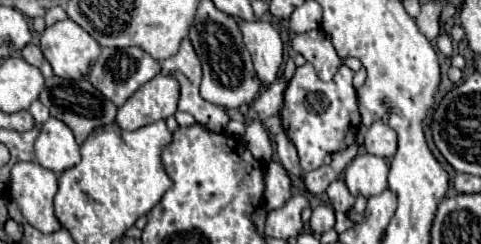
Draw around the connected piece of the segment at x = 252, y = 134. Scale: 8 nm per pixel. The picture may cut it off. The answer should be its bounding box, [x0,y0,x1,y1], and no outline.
[243,123,273,163]

